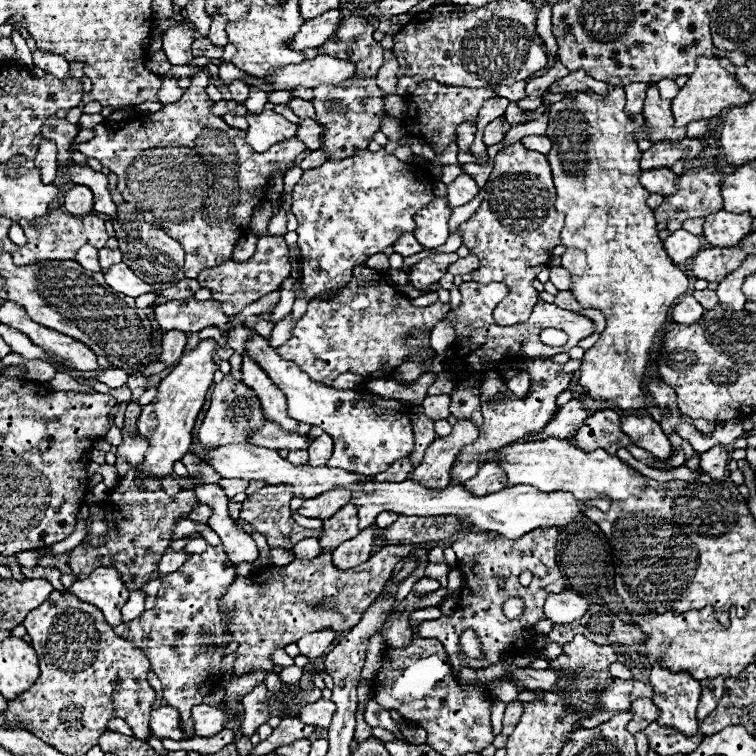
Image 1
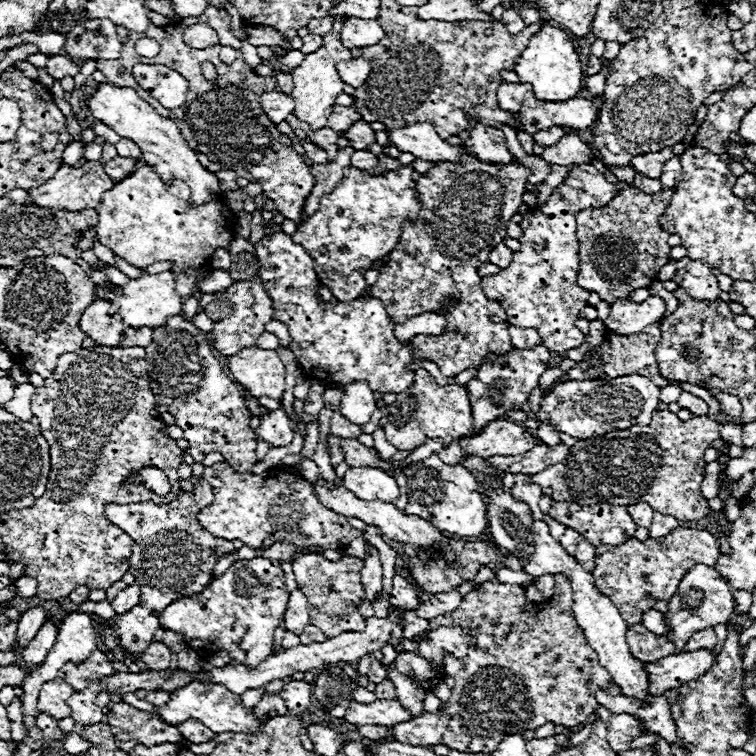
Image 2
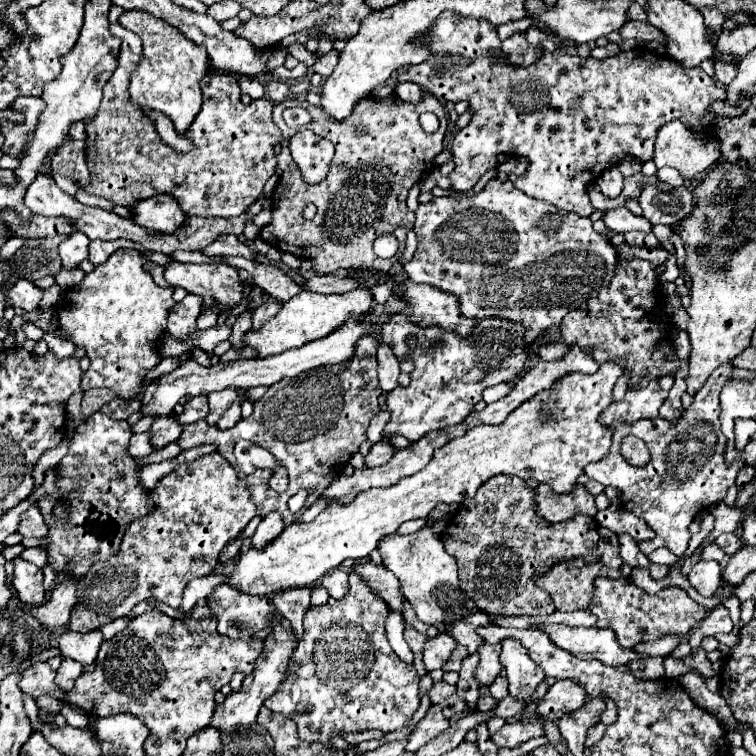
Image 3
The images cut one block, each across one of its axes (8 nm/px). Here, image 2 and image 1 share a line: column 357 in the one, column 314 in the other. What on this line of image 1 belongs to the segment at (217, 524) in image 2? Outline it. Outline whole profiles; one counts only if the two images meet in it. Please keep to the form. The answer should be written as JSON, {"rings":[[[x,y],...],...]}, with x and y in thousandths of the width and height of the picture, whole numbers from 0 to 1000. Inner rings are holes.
{"rings":[[[376,640],[349,643],[323,661],[320,675],[317,675],[317,685],[331,690],[344,706],[349,706],[354,714],[354,722],[360,722],[360,725],[386,728],[402,712],[423,712],[429,706],[426,701],[407,701],[407,698],[399,698],[389,690],[384,675],[384,663],[388,657],[389,646],[386,643],[376,643]]]}

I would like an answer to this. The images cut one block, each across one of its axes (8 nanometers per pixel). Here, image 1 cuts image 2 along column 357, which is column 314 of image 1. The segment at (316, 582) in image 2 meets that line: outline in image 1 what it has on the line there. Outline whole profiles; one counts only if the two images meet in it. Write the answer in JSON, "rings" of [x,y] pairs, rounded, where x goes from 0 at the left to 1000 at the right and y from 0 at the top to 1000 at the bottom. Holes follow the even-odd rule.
{"rings":[[[542,720],[537,722],[508,722],[505,728],[495,730],[489,741],[484,741],[476,749],[468,749],[463,754],[447,754],[439,746],[437,730],[426,730],[415,741],[386,741],[378,749],[352,749],[339,754],[336,759],[320,765],[312,762],[312,767],[302,775],[302,783],[288,794],[291,812],[302,812],[302,833],[307,833],[310,847],[315,849],[312,873],[310,873],[310,894],[317,894],[328,886],[357,886],[362,881],[360,862],[368,857],[376,857],[392,847],[397,847],[407,836],[418,836],[423,831],[442,831],[442,836],[455,836],[466,831],[471,823],[476,823],[479,812],[487,807],[487,802],[500,791],[500,786],[508,780],[521,749],[529,738],[534,738],[542,730]]]}

